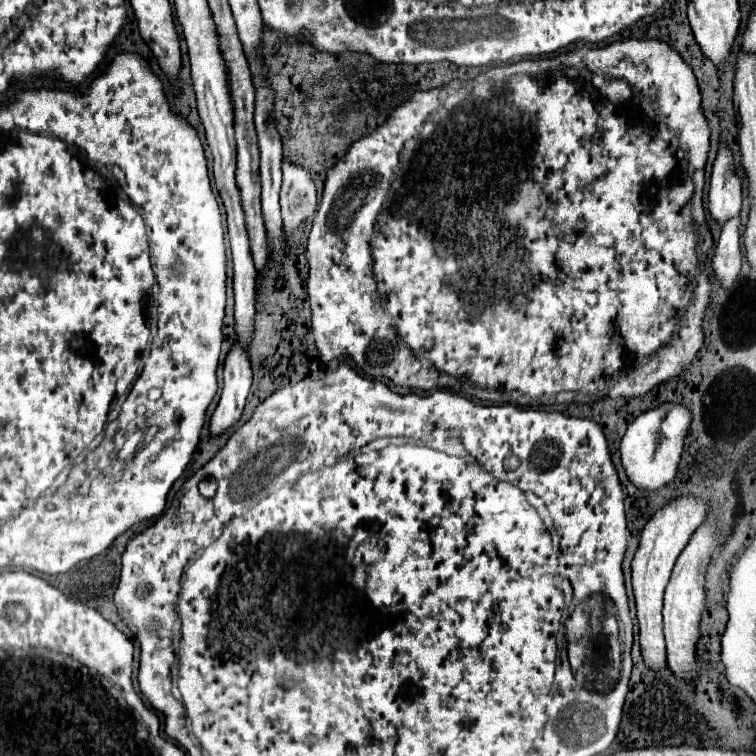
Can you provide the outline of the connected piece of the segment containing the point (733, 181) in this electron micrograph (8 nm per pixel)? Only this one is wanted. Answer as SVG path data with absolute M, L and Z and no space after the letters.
M722 146L712 168L708 190L708 212L712 220L724 226L728 220L740 214L740 206L742 206L742 180L734 170L732 152L726 146Z

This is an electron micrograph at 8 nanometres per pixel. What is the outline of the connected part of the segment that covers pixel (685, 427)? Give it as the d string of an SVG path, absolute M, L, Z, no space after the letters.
M664 402L648 412L642 412L626 430L620 442L622 466L628 480L640 490L662 490L678 474L678 464L686 434L690 432L692 410L680 402Z

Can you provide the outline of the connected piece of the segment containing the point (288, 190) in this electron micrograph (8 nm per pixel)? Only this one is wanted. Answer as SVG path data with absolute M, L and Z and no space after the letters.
M290 162L282 164L282 192L280 192L280 206L284 228L288 234L306 220L316 210L316 188L312 176L302 166L294 166Z

